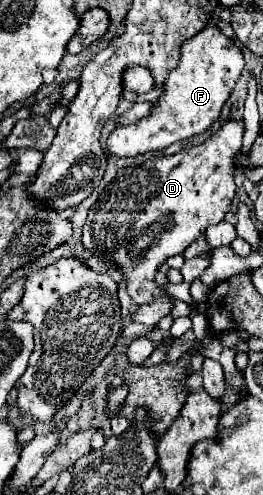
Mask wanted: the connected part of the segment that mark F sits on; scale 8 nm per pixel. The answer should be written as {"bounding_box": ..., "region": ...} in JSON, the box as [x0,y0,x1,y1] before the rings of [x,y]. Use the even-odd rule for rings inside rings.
{"bounding_box":[108,25,244,157],"region":[[[206,25],[200,35],[182,45],[180,65],[168,73],[162,95],[154,101],[148,117],[142,117],[134,125],[116,127],[108,139],[108,151],[114,157],[136,157],[140,153],[166,149],[168,145],[200,135],[212,127],[220,117],[224,103],[228,101],[240,73],[244,69],[242,51],[214,25]]]}

